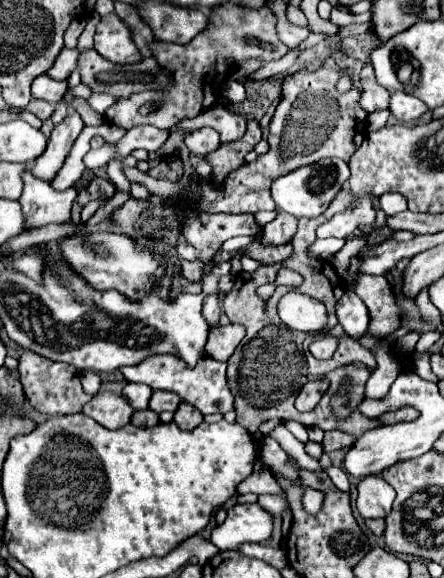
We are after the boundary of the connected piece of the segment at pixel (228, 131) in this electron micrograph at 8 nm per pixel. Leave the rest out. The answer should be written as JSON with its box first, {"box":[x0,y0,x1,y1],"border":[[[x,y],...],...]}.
{"box":[177,104,247,142],"border":[[[215,104],[215,106],[209,108],[209,112],[203,112],[201,116],[195,116],[195,118],[189,118],[189,120],[181,120],[177,126],[185,132],[197,130],[197,128],[203,128],[203,126],[211,126],[219,132],[221,142],[233,142],[233,140],[239,140],[245,134],[247,118],[243,114],[225,110],[221,104]]]}

